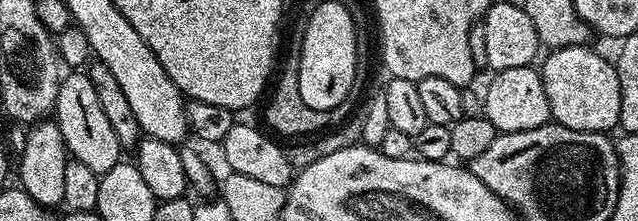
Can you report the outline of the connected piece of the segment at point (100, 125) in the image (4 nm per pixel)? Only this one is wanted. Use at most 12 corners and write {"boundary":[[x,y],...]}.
{"boundary":[[88,73],[60,79],[55,121],[72,161],[98,176],[121,145]]}

